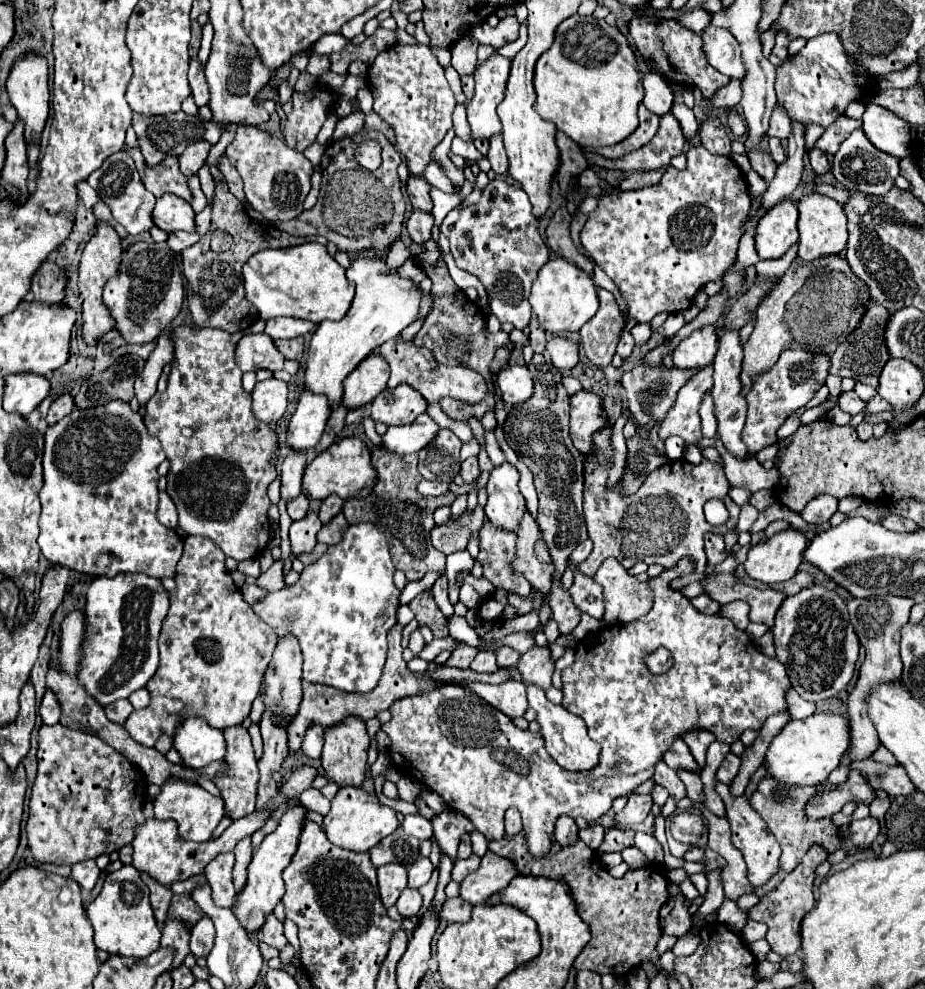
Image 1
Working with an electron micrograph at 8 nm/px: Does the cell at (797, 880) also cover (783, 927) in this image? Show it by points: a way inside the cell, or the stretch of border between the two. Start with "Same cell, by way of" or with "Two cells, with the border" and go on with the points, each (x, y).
Same cell, by way of (796, 901)

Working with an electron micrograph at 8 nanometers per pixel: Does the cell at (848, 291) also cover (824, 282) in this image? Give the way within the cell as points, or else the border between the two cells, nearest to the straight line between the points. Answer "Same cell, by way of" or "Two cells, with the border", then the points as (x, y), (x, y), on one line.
Same cell, by way of (834, 296)

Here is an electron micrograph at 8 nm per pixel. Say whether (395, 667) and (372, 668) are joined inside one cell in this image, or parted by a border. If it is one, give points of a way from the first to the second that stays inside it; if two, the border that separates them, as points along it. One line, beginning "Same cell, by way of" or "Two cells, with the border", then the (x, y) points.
Two cells, with the border (339, 689), (350, 693), (364, 694), (376, 688), (386, 664), (387, 654), (389, 654), (387, 636), (392, 628)

